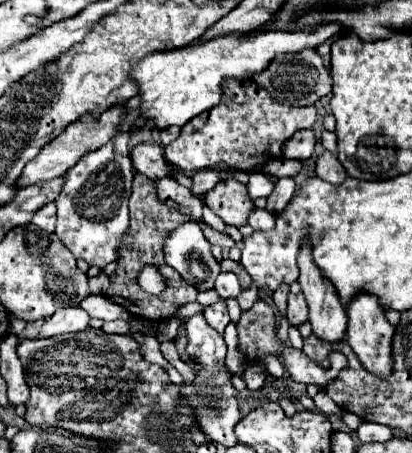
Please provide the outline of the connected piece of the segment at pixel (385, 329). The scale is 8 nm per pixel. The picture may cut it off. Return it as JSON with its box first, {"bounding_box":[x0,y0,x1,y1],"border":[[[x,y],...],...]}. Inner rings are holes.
{"bounding_box":[347,293,395,377],"border":[[[369,293],[355,295],[347,305],[347,341],[357,353],[359,361],[365,363],[365,369],[371,373],[377,373],[381,377],[391,373],[391,337],[395,333],[395,327],[387,321],[385,311],[379,305],[379,299]]]}

